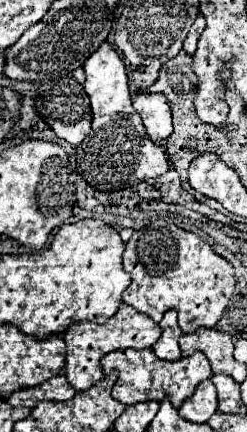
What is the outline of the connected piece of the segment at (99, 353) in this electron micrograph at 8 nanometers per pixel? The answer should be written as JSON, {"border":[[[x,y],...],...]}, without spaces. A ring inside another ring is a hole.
{"border":[[[123,305],[107,323],[99,325],[95,321],[79,321],[71,325],[65,331],[65,343],[67,343],[67,363],[65,363],[65,375],[69,383],[77,391],[87,391],[97,381],[101,381],[101,357],[117,351],[117,349],[149,349],[157,339],[161,337],[161,327],[147,317],[145,313],[139,313],[137,309]]]}

